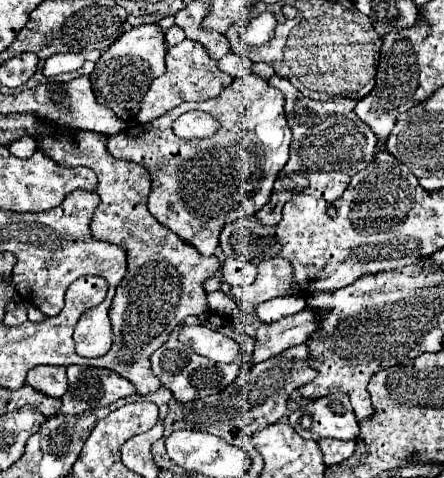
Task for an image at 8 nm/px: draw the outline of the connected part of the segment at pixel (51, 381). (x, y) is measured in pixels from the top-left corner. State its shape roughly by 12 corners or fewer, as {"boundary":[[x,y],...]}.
{"boundary":[[36,366],[26,384],[60,398],[68,388],[64,366]]}

